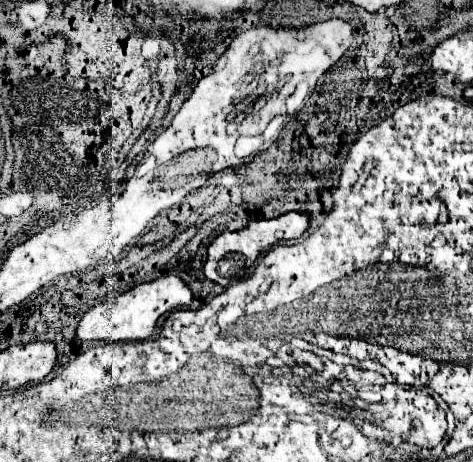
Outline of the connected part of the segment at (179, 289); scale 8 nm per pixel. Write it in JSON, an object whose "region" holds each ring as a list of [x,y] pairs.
{"region":[[[164,274],[152,282],[142,282],[130,288],[128,292],[120,294],[112,302],[100,302],[90,308],[76,330],[80,340],[106,340],[106,342],[120,342],[120,340],[144,340],[156,332],[158,318],[174,312],[182,306],[188,306],[194,300],[190,286],[178,278],[176,274]]]}

